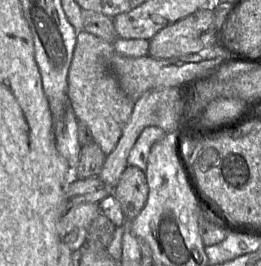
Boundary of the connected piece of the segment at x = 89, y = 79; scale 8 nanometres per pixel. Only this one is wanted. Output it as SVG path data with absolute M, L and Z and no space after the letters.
M85 30L78 31L67 81L70 107L77 119L88 127L93 141L105 155L116 147L130 120L134 101L123 92L108 68L107 62L113 52L112 44Z

